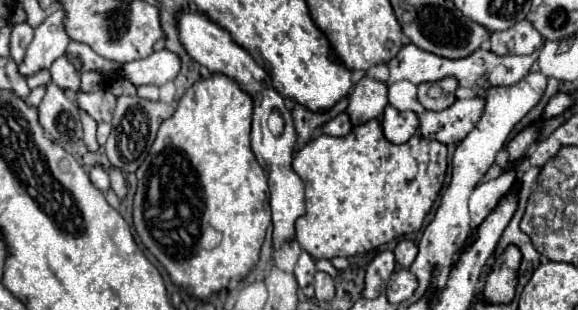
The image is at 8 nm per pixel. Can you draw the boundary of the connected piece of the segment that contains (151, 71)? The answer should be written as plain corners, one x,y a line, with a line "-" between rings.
166,49
156,51
146,59
124,63
120,67
120,75
130,83
134,83
136,87
142,87
142,85
160,87
168,81
174,81
178,71
180,71
180,59

